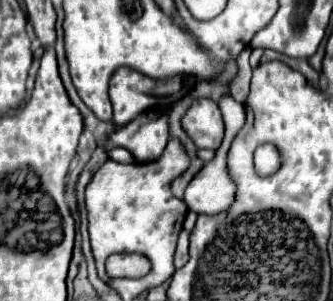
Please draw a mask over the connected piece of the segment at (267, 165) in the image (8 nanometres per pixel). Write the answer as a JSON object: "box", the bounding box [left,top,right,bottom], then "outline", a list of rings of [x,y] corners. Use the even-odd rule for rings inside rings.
{"box":[255,143,281,177],"outline":[[[265,143],[255,149],[255,171],[261,177],[269,177],[281,167],[281,153],[275,145]]]}

